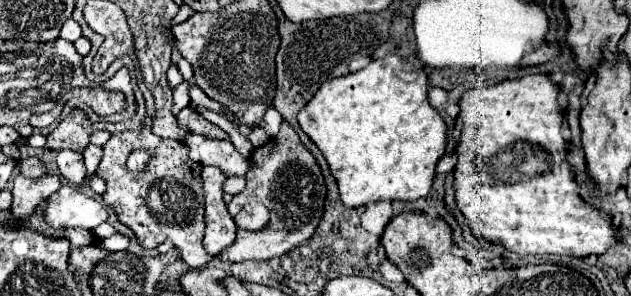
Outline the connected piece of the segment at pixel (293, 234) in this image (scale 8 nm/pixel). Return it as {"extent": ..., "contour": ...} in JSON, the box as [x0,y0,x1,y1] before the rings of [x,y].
{"extent":[218,121,326,261],"contour":[[[282,121],[280,133],[272,137],[266,145],[254,149],[250,163],[254,165],[254,173],[246,173],[246,189],[234,195],[234,199],[228,203],[228,211],[234,217],[252,199],[270,209],[270,223],[266,229],[256,233],[238,229],[236,241],[218,255],[222,261],[260,261],[286,255],[288,251],[292,251],[292,247],[298,247],[314,235],[324,215],[326,181],[322,169],[316,163],[312,151],[308,151],[298,139],[298,133],[290,127],[290,123]]]}

